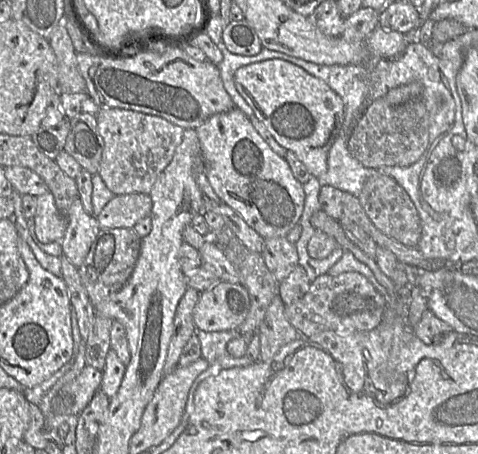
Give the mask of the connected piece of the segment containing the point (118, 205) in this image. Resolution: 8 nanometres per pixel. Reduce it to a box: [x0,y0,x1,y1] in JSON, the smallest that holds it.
[96,194,151,229]

